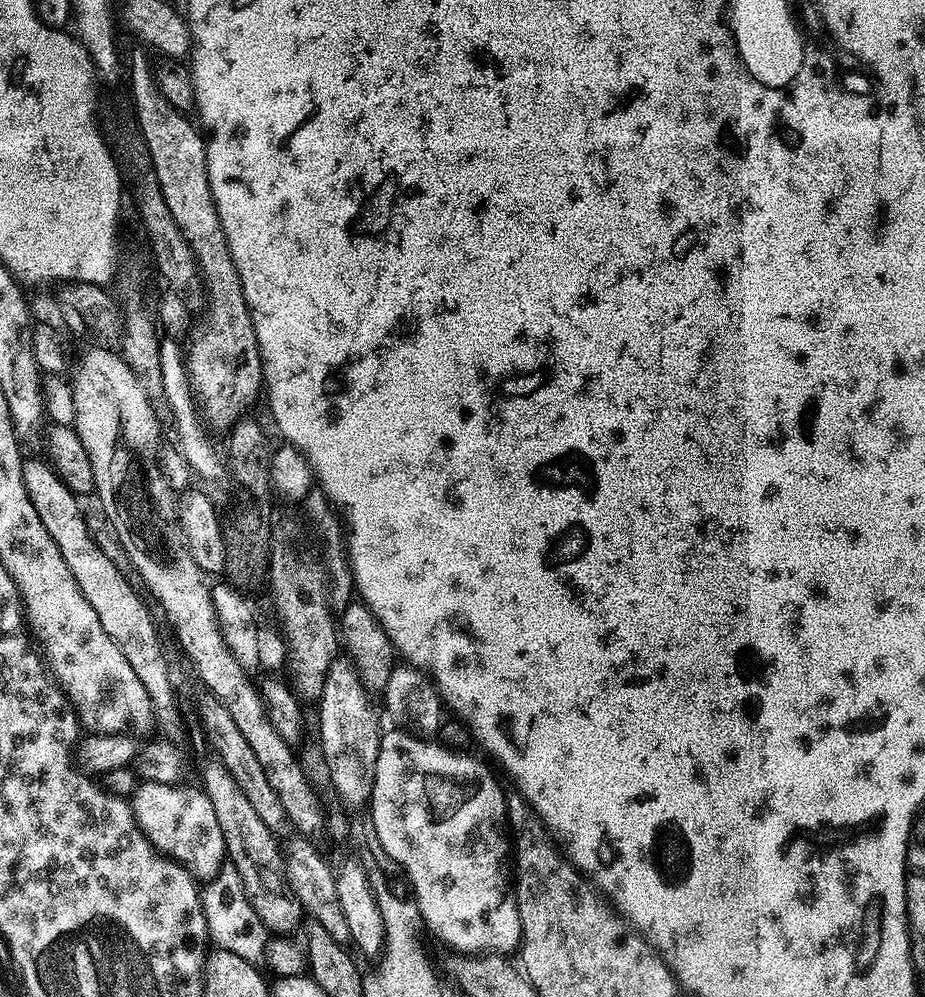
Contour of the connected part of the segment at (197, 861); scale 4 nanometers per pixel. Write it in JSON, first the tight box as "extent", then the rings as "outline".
{"extent":[130,783,226,882],"outline":[[[141,783],[130,797],[132,812],[135,813],[141,830],[161,856],[168,856],[182,865],[197,881],[209,882],[218,875],[226,863],[222,826],[218,826],[218,817],[214,814],[214,806],[210,806],[208,795],[202,790],[184,787],[180,784]]]}

